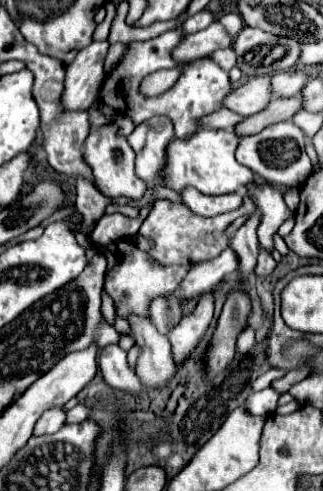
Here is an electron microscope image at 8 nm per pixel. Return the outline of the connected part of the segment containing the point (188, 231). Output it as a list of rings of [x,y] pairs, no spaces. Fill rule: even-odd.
[[[249,190],[243,192],[243,206],[239,210],[233,210],[229,214],[211,216],[211,218],[197,216],[185,204],[173,204],[169,200],[155,200],[153,212],[141,224],[139,234],[147,236],[147,238],[151,238],[155,242],[153,250],[149,252],[149,256],[155,258],[162,266],[177,264],[190,265],[191,262],[194,264],[198,263],[199,260],[215,258],[229,244],[229,240],[223,234],[223,230],[229,226],[229,222],[233,222],[237,216],[253,214],[255,208],[257,206],[253,204],[253,198],[249,196]]]

